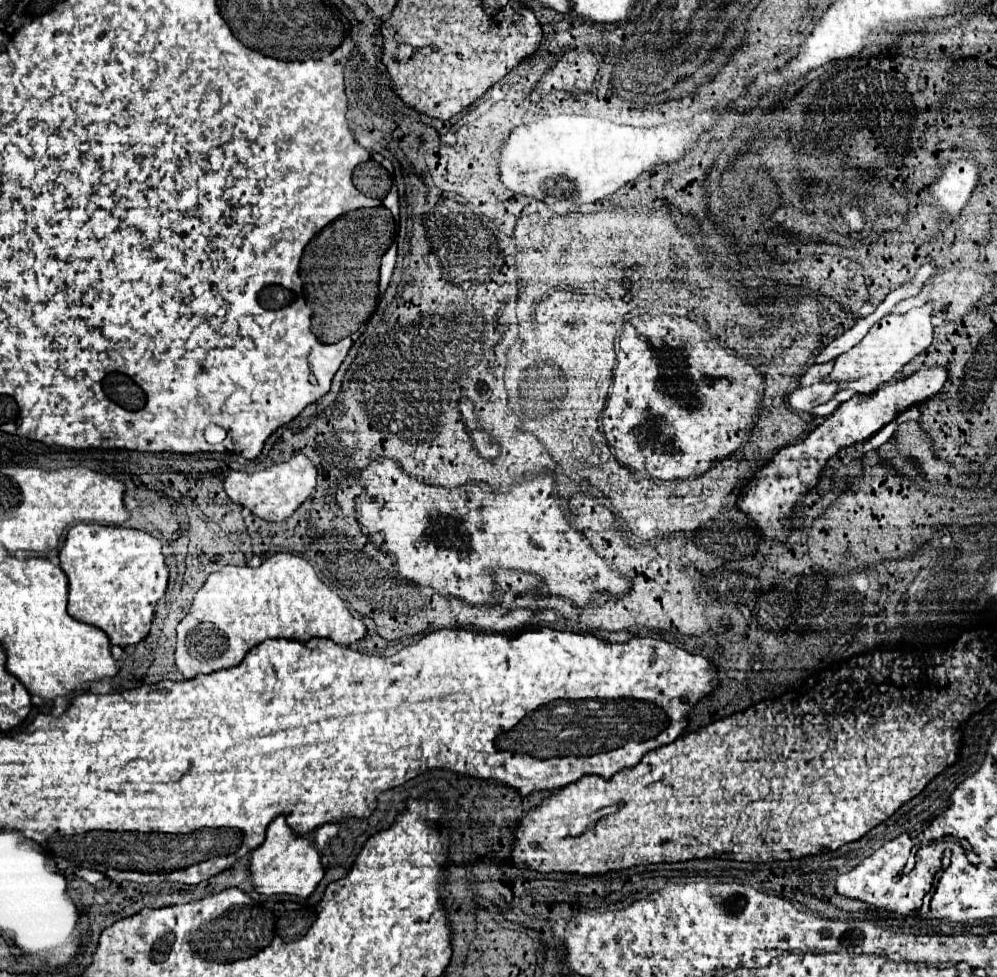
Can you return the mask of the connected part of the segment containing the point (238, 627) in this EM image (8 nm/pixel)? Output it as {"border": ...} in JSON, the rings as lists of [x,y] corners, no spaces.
{"border":[[[277,552],[259,568],[223,566],[197,592],[191,610],[177,626],[175,664],[185,678],[239,666],[245,654],[267,638],[285,638],[307,644],[311,638],[329,638],[349,646],[365,636],[363,620],[351,616],[345,602],[319,580],[317,572],[299,554]]]}

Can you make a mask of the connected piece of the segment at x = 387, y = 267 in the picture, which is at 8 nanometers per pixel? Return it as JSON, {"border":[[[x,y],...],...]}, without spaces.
{"border":[[[394,242],[385,258],[381,258],[381,284],[389,284],[391,282],[391,276],[393,276],[393,270],[397,262],[397,244]]]}

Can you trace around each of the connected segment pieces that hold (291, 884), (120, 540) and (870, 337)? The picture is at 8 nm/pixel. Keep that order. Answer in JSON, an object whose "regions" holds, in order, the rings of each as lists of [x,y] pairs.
{"regions":[[[[279,814],[267,828],[267,838],[265,842],[253,850],[251,854],[251,874],[253,874],[253,884],[257,892],[273,896],[273,894],[293,894],[307,898],[315,886],[323,878],[323,864],[319,856],[319,848],[311,838],[303,838],[295,834],[287,822],[285,814]]],[[[75,524],[67,532],[59,560],[69,578],[69,616],[103,630],[111,644],[121,648],[147,636],[153,608],[165,594],[169,580],[163,546],[155,536],[125,526]]],[[[925,302],[915,312],[887,314],[885,318],[881,318],[871,326],[867,336],[857,346],[853,346],[835,360],[835,366],[831,374],[825,378],[825,382],[837,380],[841,384],[841,390],[853,388],[857,394],[871,394],[877,386],[889,382],[903,364],[911,362],[917,354],[929,348],[933,340],[931,316],[933,316],[933,302]]]]}

